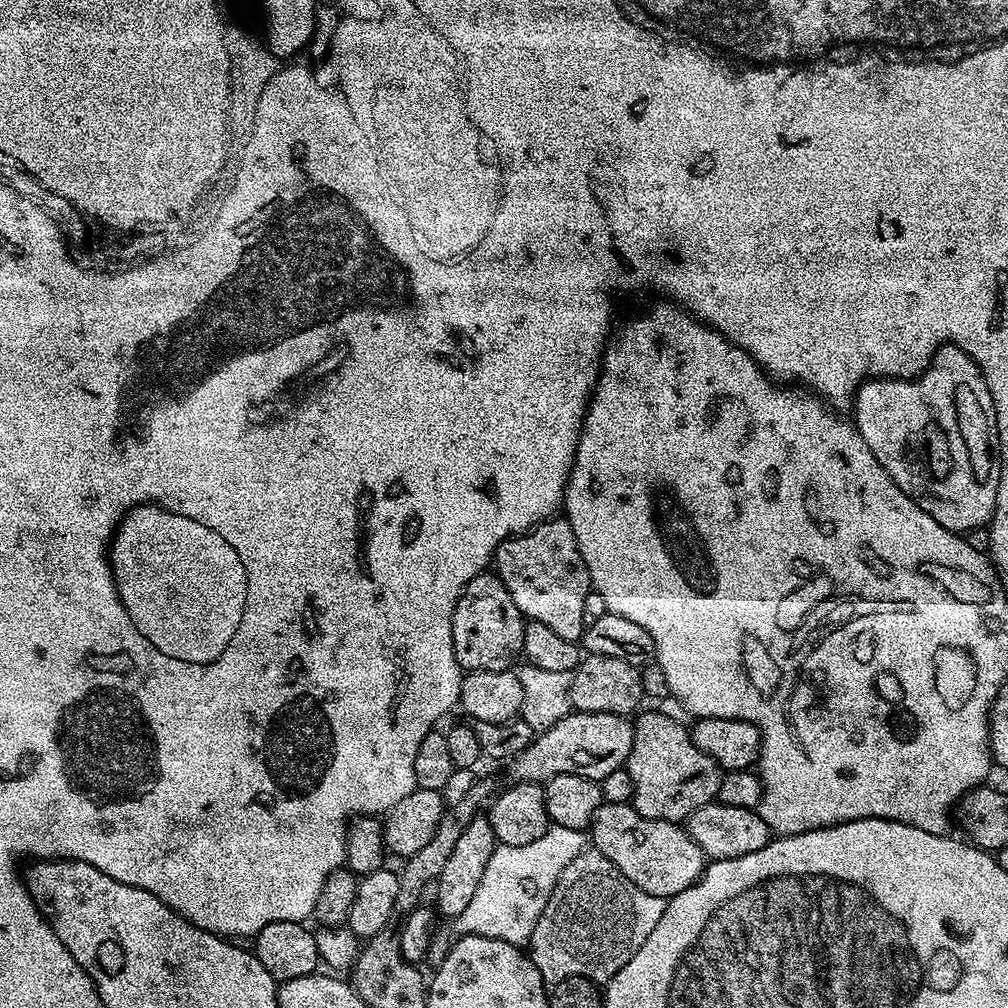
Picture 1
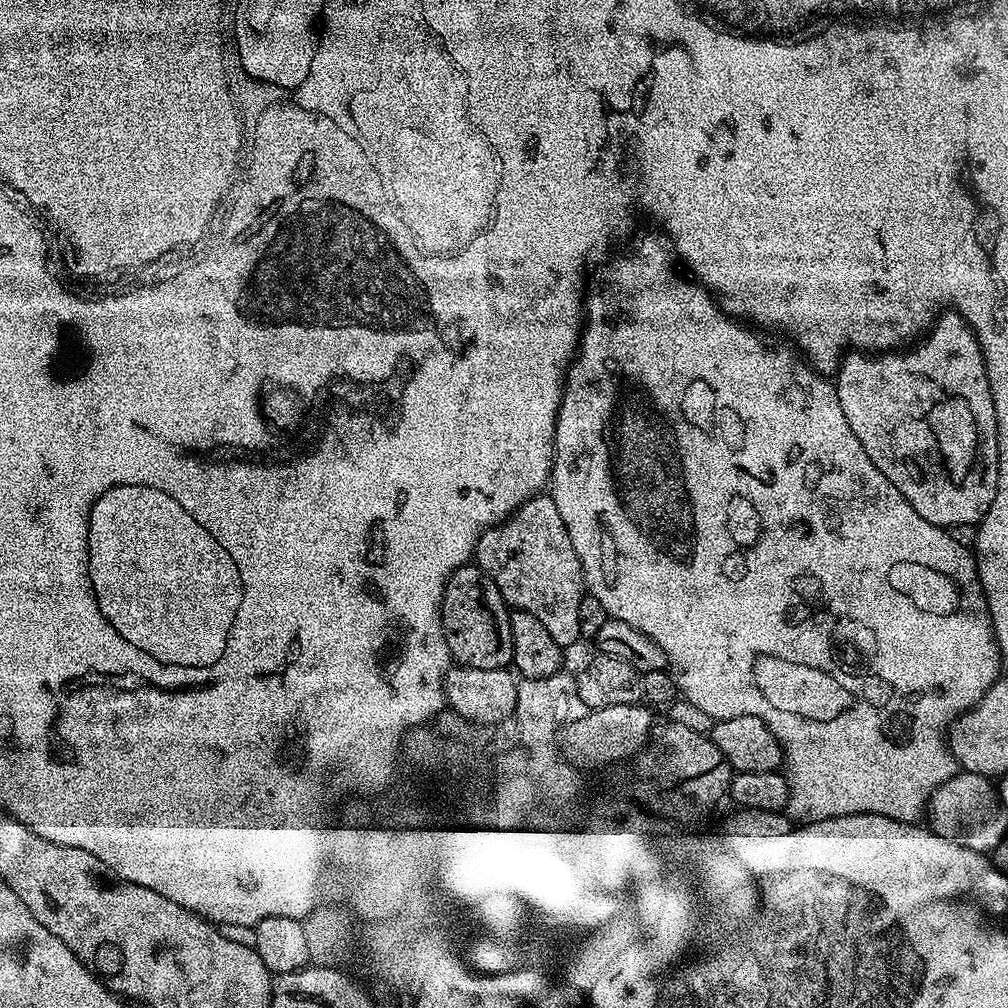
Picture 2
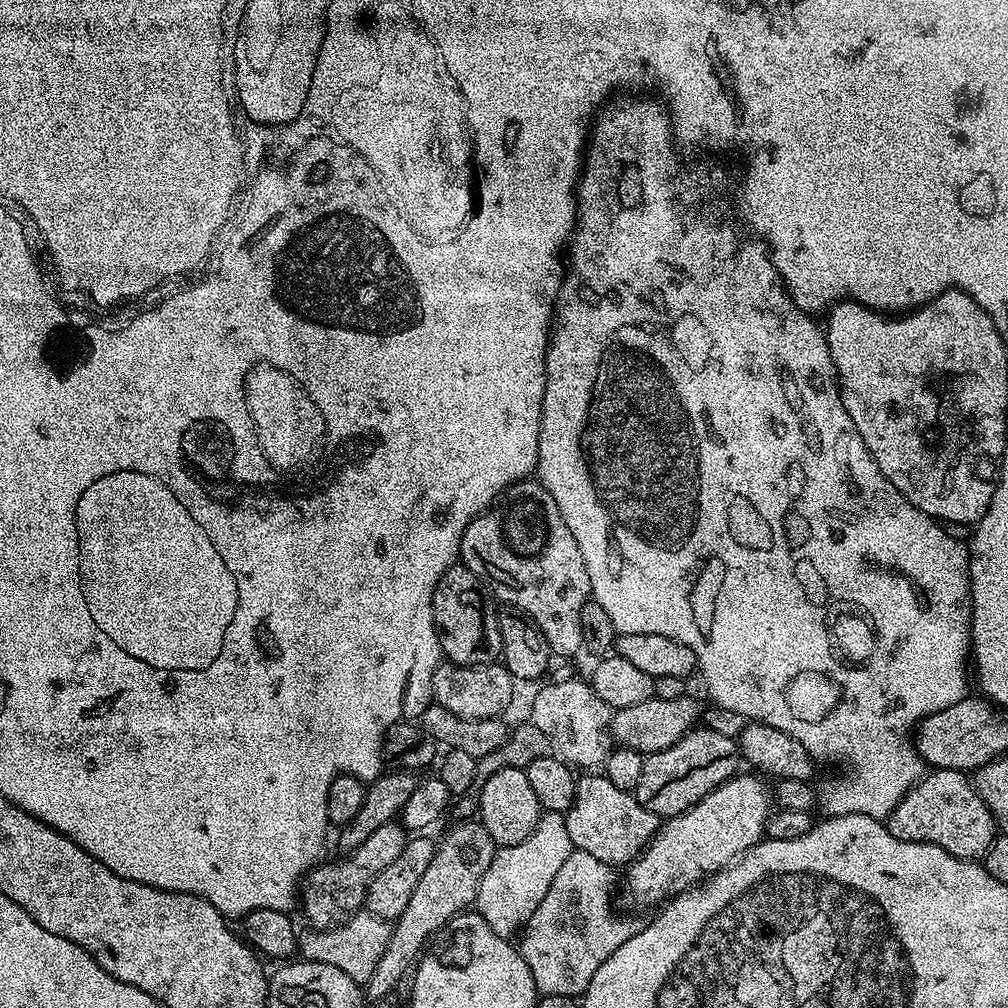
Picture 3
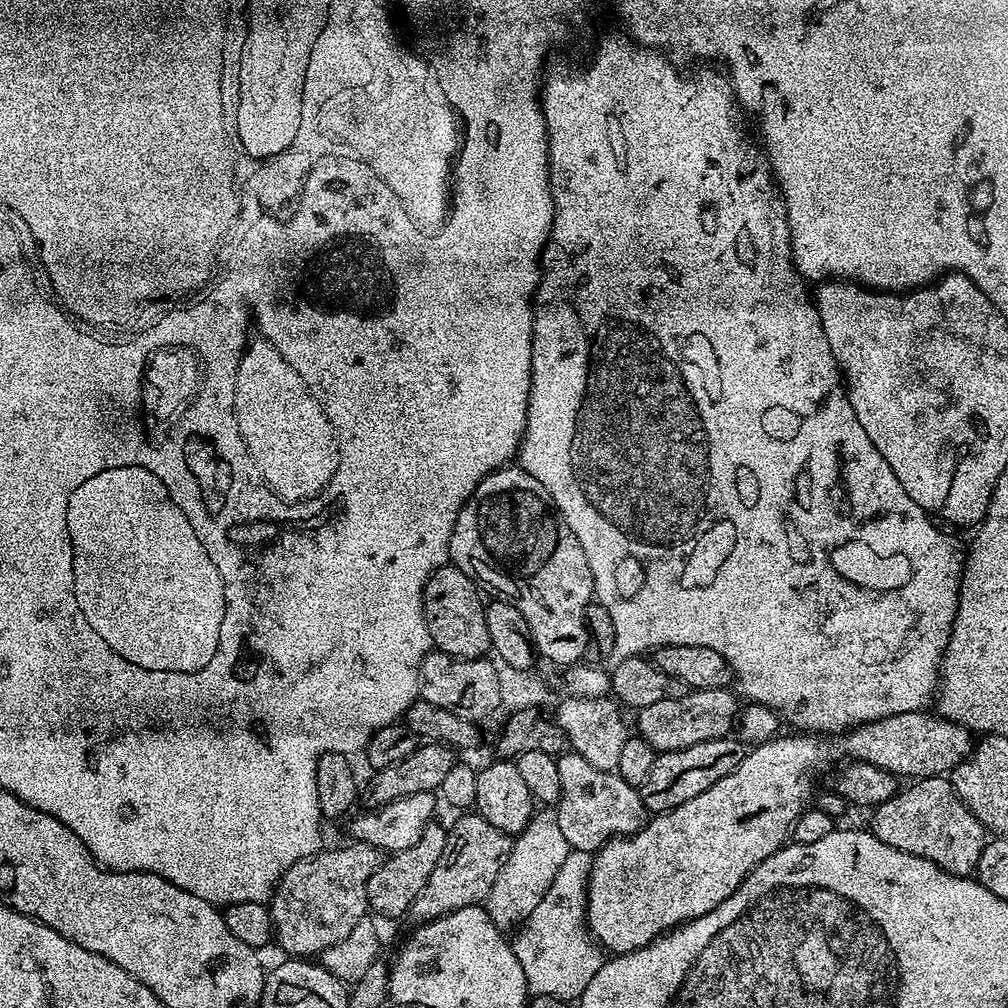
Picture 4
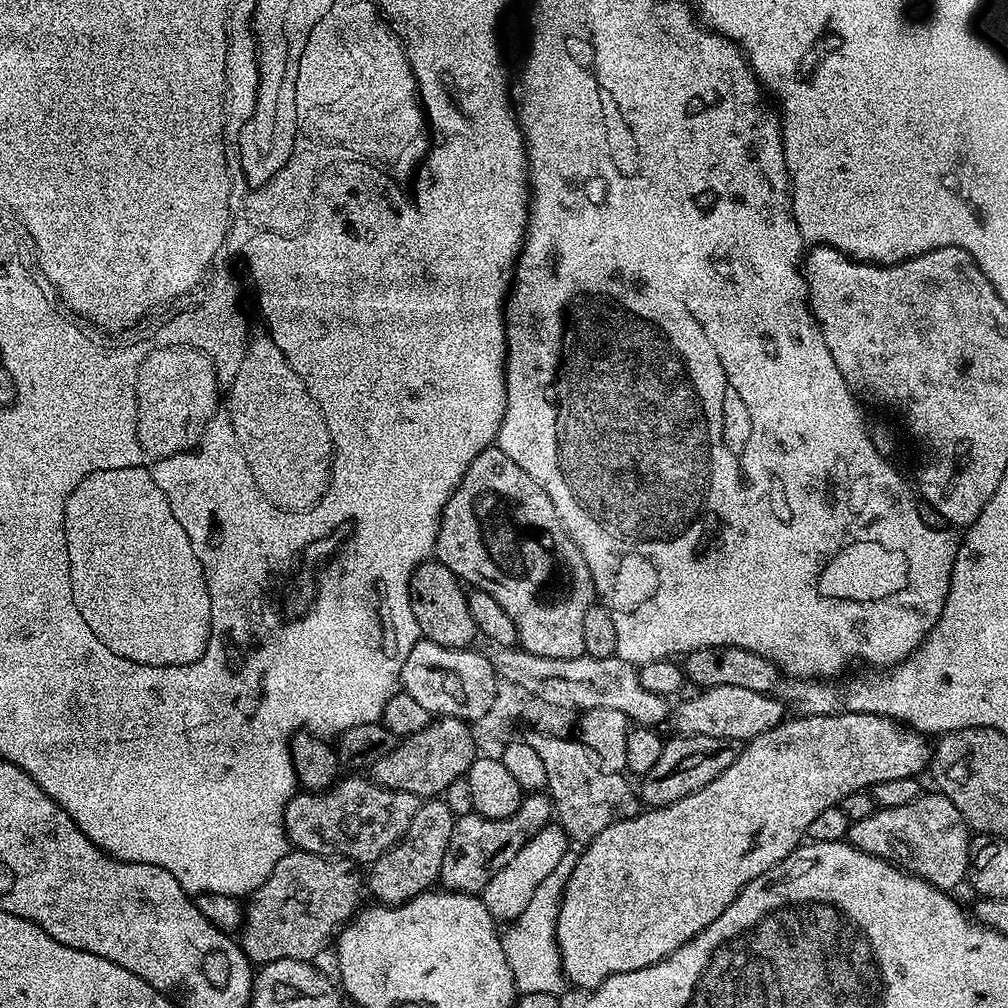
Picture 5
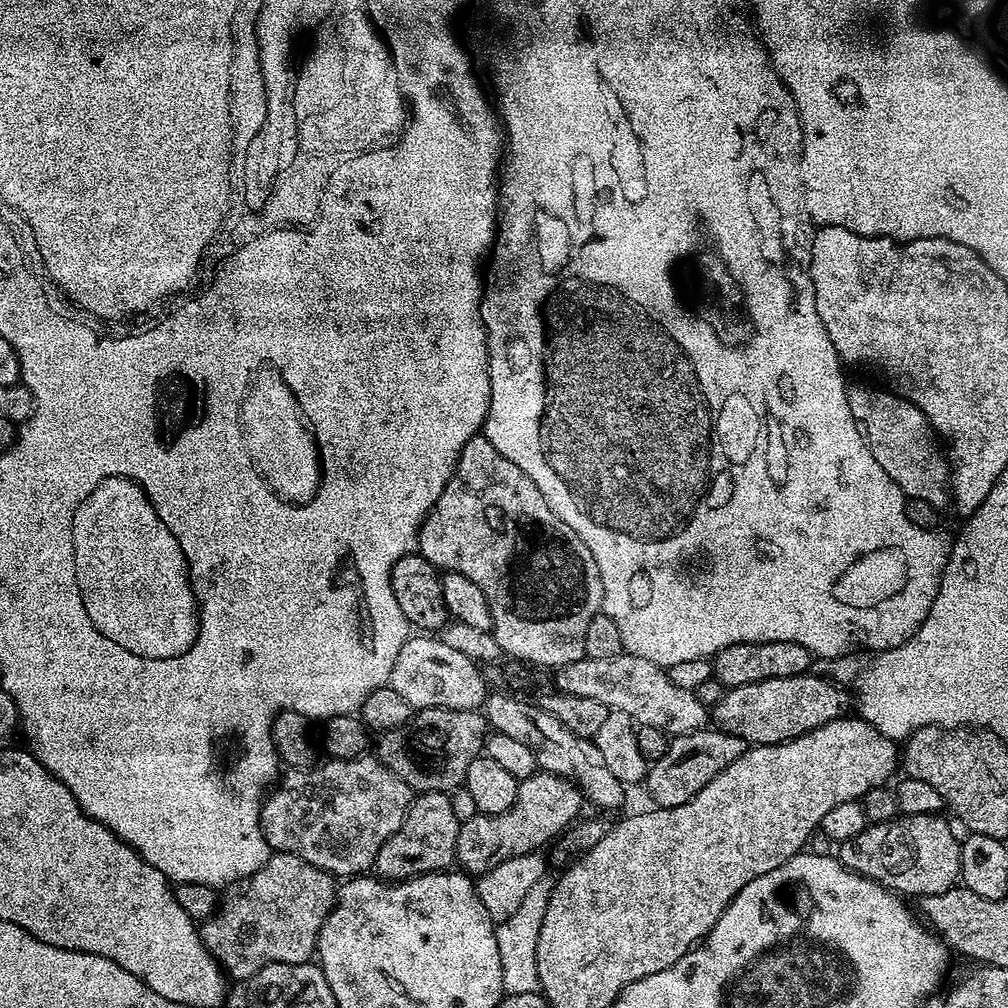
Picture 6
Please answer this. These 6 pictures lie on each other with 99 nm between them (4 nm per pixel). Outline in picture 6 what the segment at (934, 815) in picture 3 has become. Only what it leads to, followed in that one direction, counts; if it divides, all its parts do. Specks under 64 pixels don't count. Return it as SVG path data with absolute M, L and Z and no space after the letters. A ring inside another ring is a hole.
M897 815L894 820L881 824L869 824L852 840L843 841L839 845L838 859L846 868L860 876L879 882L883 888L891 888L897 894L905 897L917 896L923 898L942 894L946 890L957 887L960 878L960 846L961 837L952 833L952 828L943 820L943 815L935 816L905 816Z

